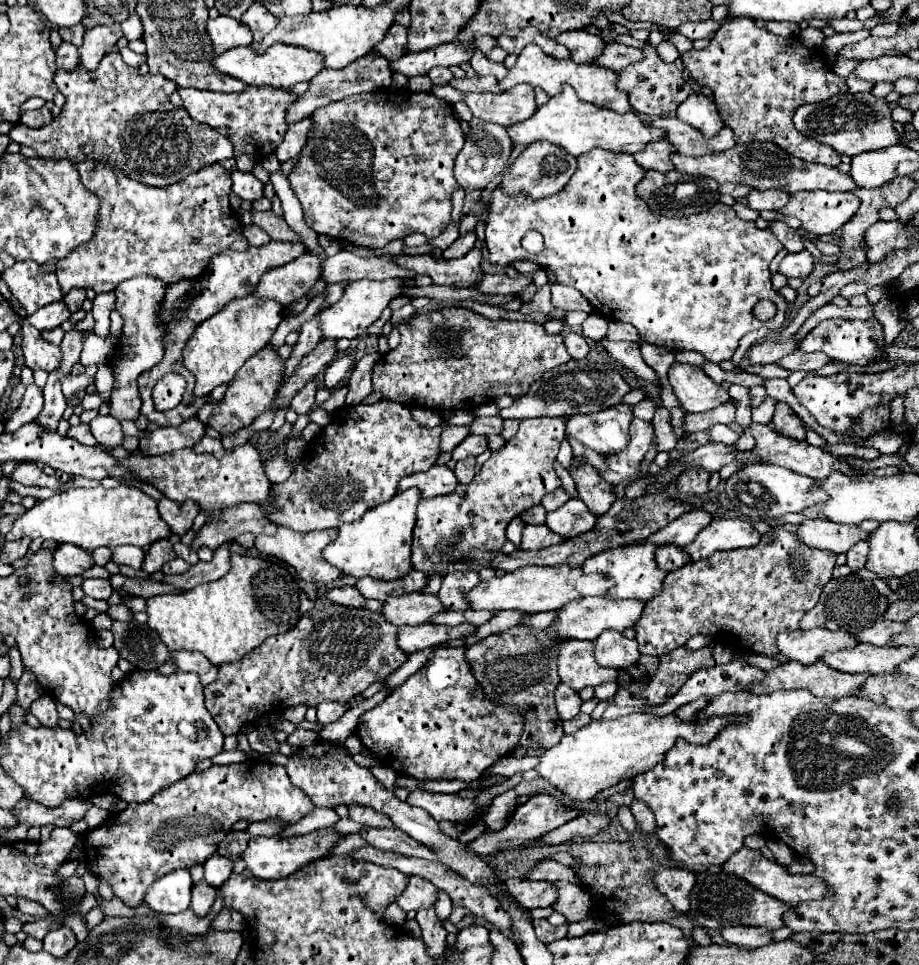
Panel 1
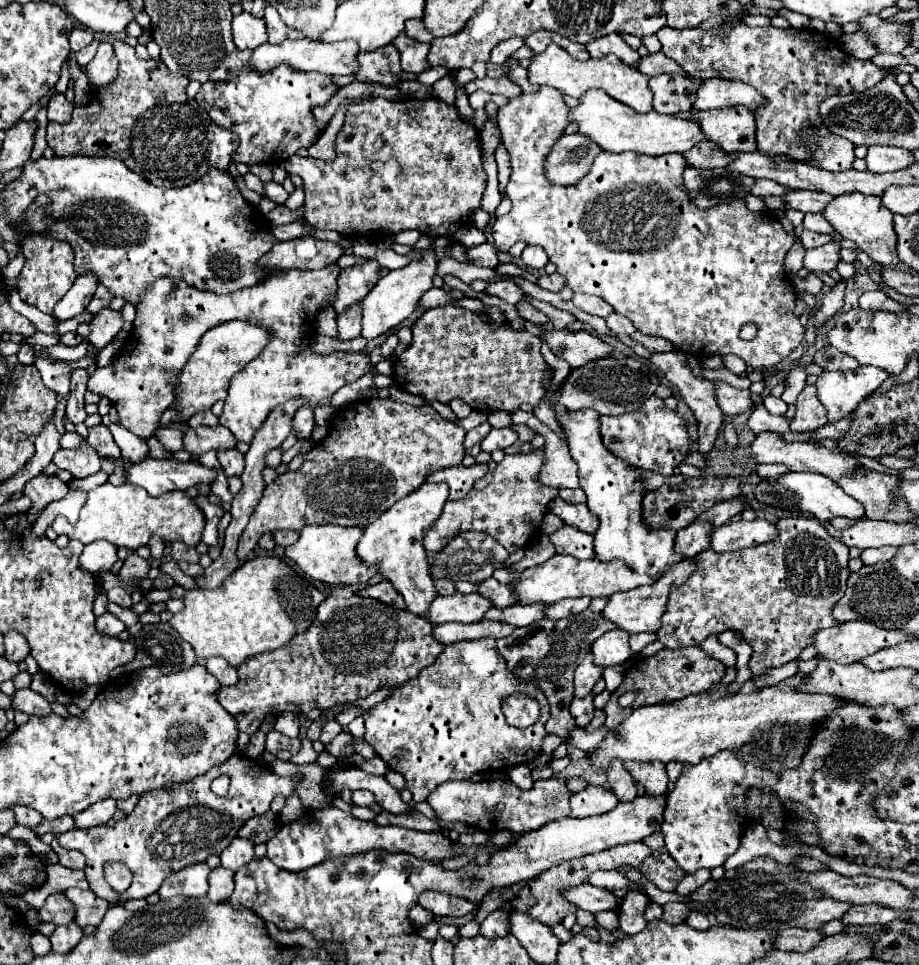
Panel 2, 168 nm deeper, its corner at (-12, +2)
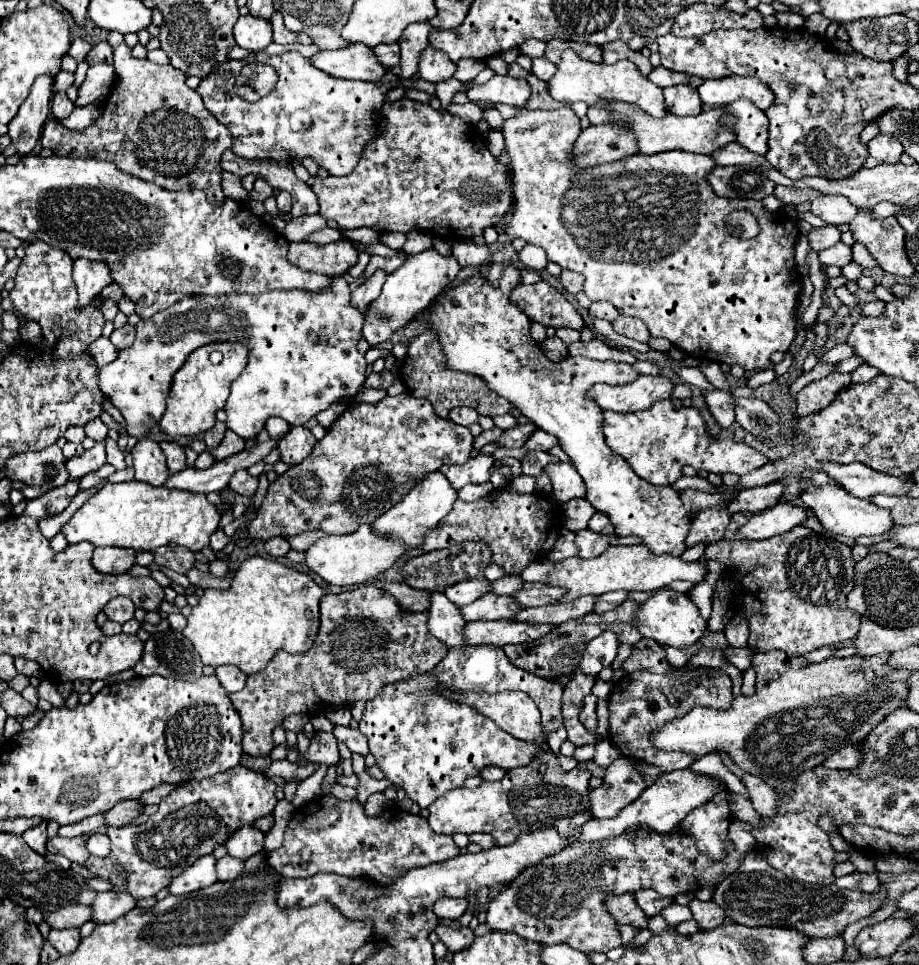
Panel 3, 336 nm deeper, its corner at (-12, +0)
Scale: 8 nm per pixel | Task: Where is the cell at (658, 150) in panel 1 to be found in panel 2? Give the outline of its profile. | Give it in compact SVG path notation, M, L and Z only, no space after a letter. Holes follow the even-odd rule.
M701 140L699 144L695 144L691 150L687 150L683 154L685 162L691 168L723 168L727 162L731 162L729 154L719 150L713 142L709 140Z

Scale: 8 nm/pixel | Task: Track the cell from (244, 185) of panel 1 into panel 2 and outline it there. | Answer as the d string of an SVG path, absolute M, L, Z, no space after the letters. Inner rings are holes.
M263 182L263 188L265 188L265 198L269 198L269 200L273 200L273 202L277 202L277 204L283 204L285 200L287 200L287 192L283 190L283 186L281 184L277 184L277 182Z

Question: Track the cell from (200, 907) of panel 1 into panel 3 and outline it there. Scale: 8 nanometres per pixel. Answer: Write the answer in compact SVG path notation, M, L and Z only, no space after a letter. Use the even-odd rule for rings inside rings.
M223 856L219 862L217 862L217 880L219 882L229 882L229 880L235 880L241 872L243 872L243 860L237 860L233 856Z

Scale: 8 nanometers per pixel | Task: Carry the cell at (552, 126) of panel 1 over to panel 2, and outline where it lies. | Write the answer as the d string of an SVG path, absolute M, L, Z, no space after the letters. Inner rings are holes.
M587 90L579 104L569 108L569 122L579 124L579 134L589 136L591 142L595 142L601 150L609 152L625 152L633 150L639 154L651 154L661 156L669 152L687 152L697 142L703 140L701 128L695 120L683 120L677 116L663 116L655 110L651 112L635 112L629 106L613 100L603 90Z

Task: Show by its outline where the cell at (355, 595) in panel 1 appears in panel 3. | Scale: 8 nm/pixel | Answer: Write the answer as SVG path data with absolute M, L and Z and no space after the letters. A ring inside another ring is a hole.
M393 582L383 586L391 596L397 596L399 604L409 610L409 612L425 612L425 604L429 604L429 594L425 590L415 590L411 586L407 586L405 582Z

